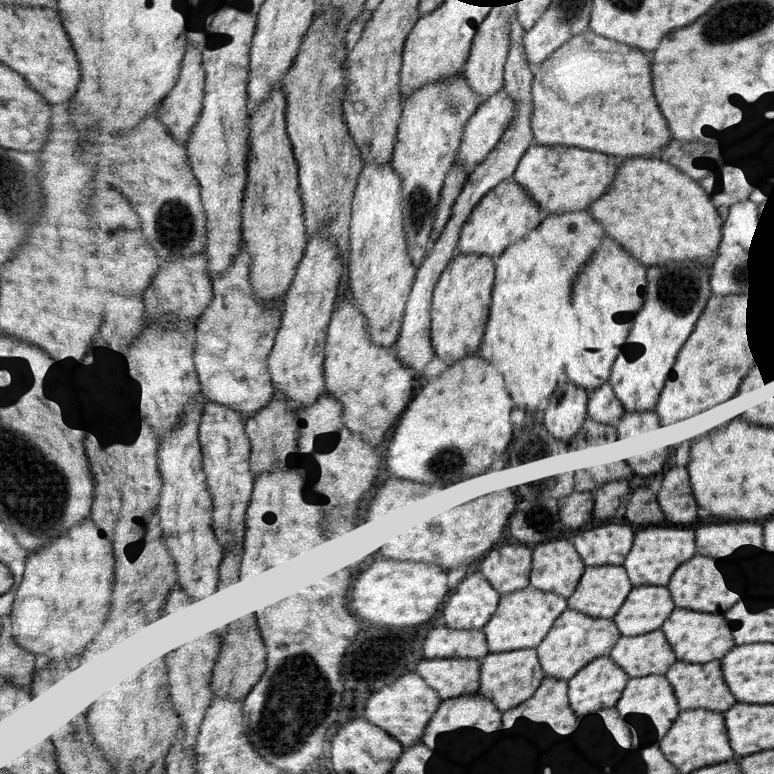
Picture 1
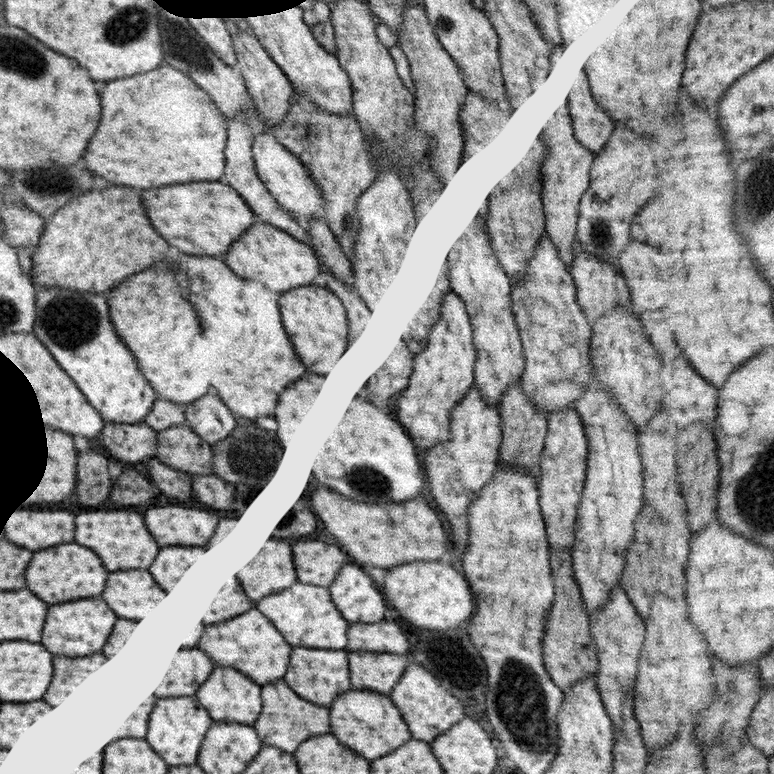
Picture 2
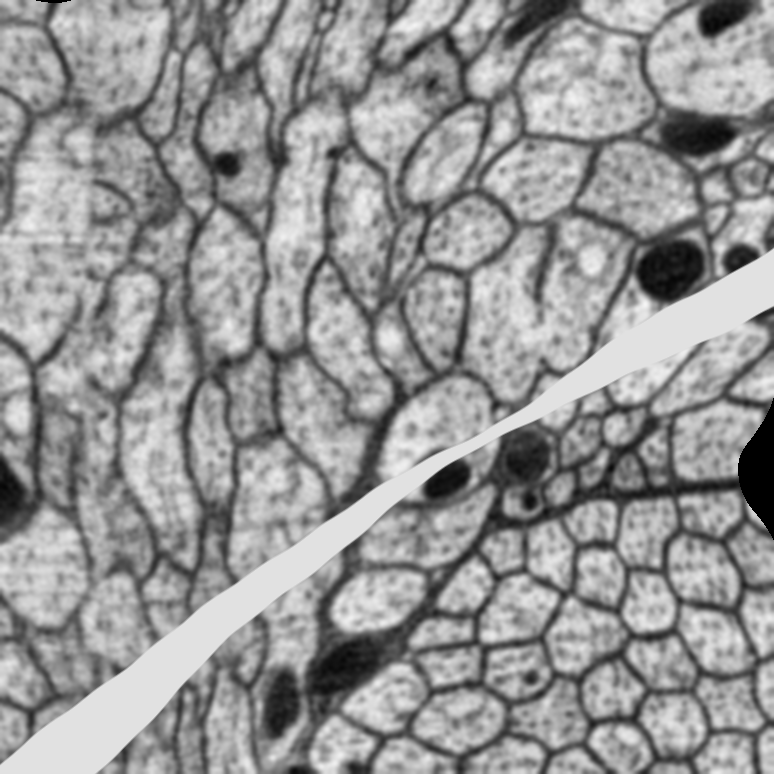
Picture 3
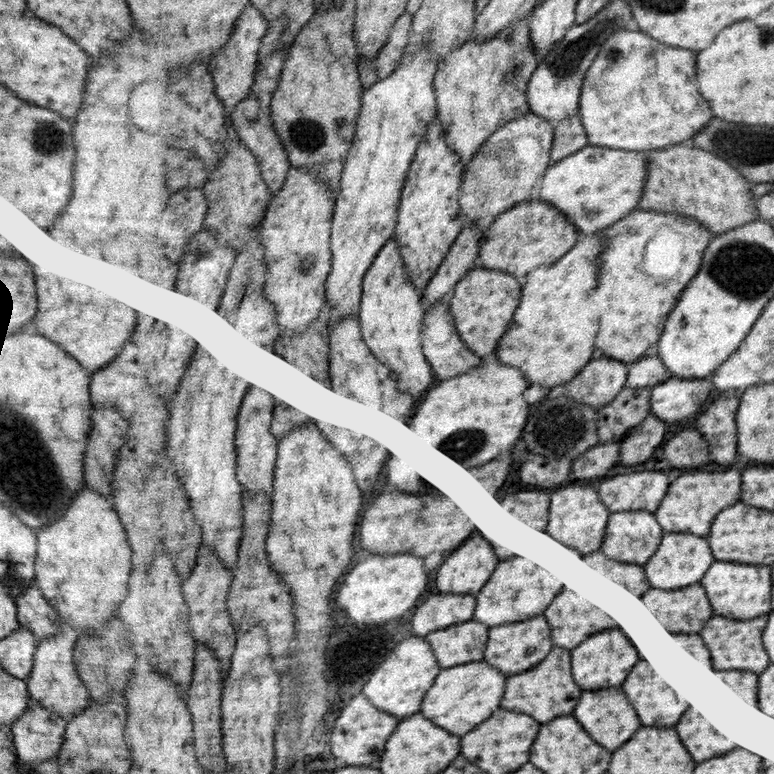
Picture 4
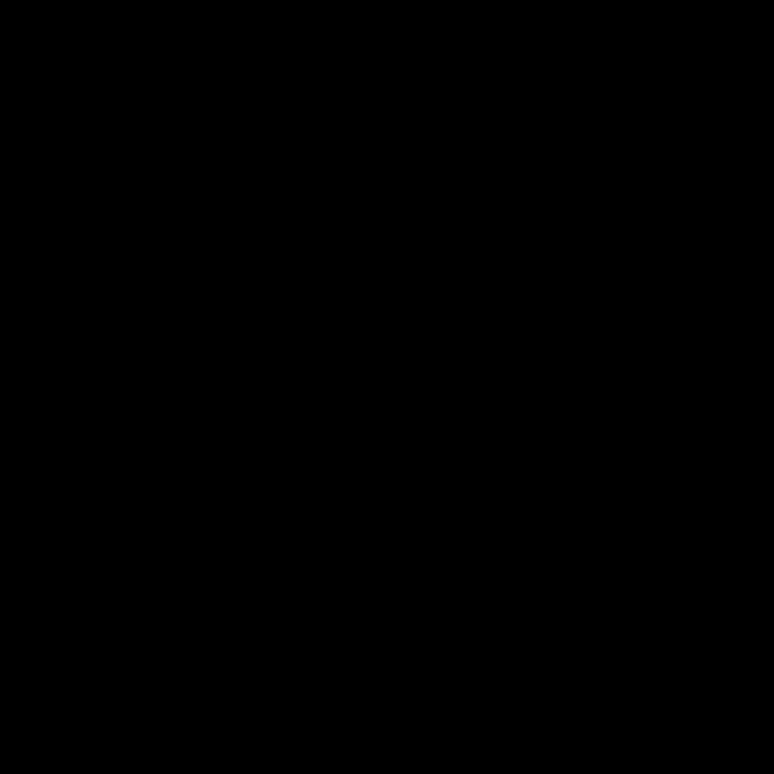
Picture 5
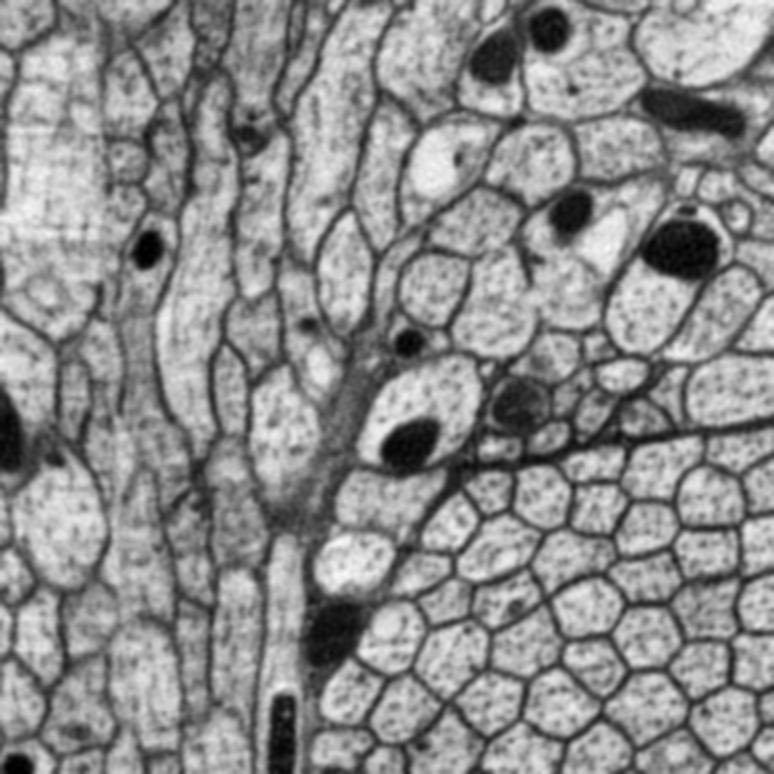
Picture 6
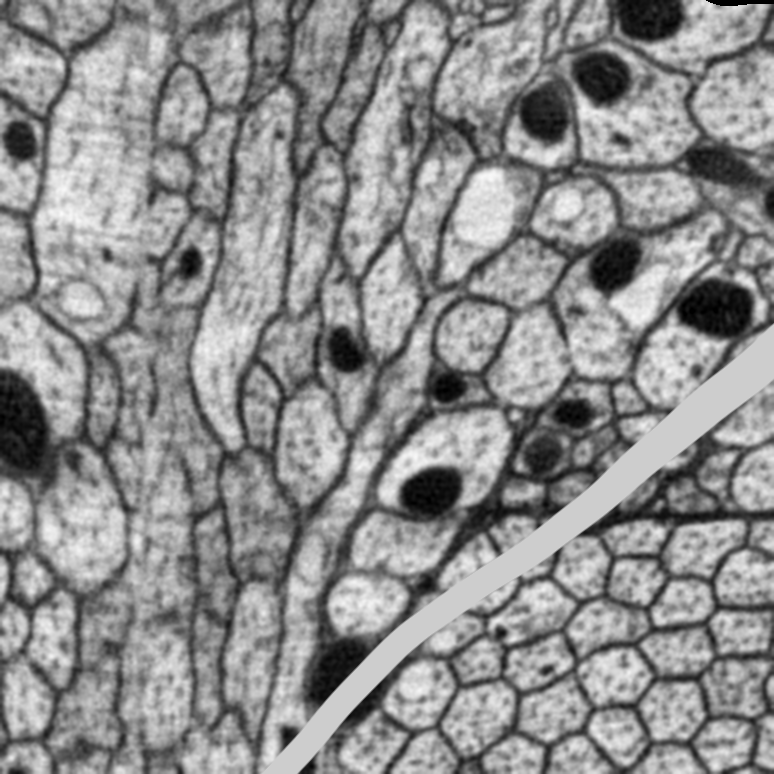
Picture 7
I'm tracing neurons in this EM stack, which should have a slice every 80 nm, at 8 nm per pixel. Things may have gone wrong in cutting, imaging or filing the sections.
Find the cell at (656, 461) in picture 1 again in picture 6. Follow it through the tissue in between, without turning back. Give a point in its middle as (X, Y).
(626, 375)

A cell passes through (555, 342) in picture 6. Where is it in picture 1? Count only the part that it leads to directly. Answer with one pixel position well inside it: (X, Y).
(566, 419)

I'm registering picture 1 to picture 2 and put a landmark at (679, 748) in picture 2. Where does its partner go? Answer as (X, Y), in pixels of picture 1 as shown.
(130, 762)

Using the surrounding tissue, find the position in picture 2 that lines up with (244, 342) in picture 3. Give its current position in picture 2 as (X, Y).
(528, 366)

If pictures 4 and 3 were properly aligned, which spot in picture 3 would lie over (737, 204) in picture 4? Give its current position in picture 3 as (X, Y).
(673, 198)

